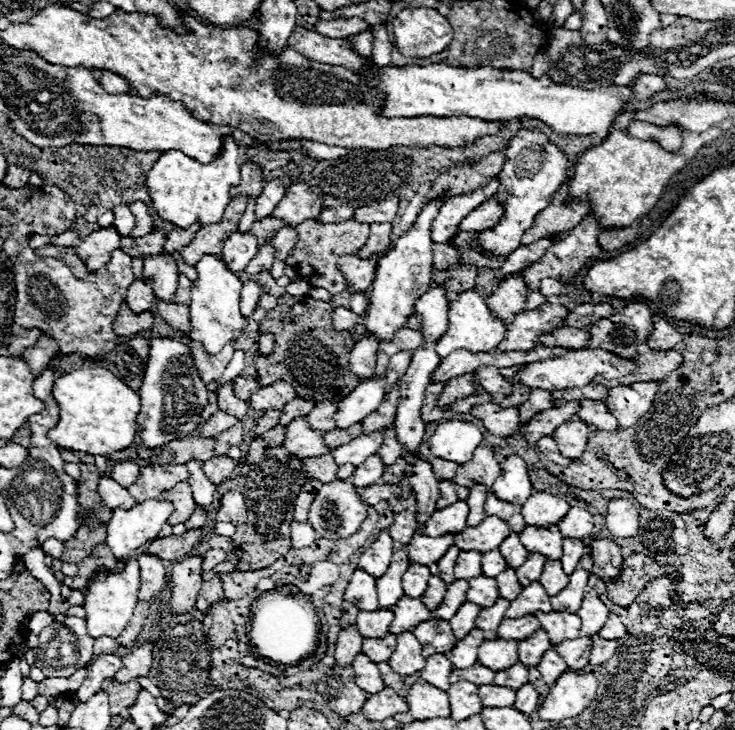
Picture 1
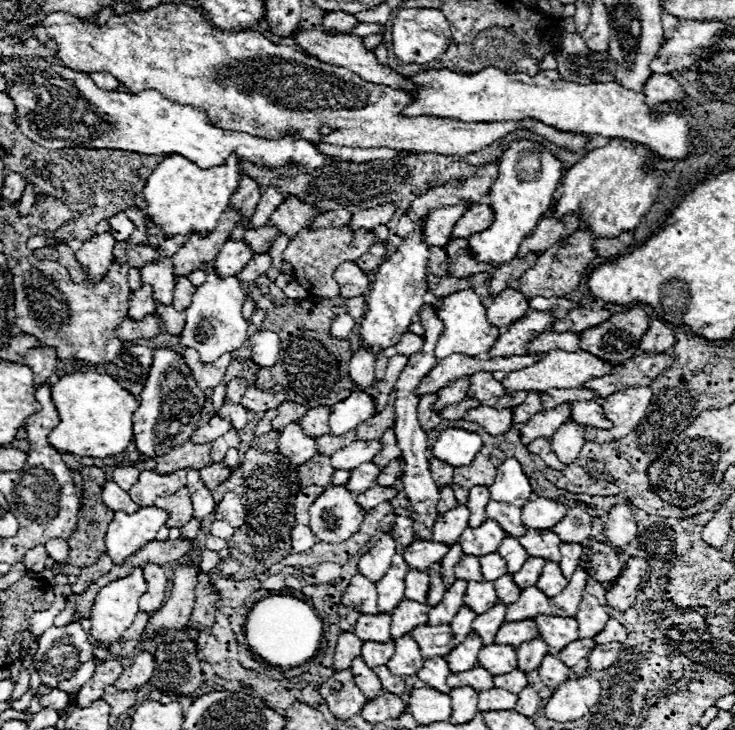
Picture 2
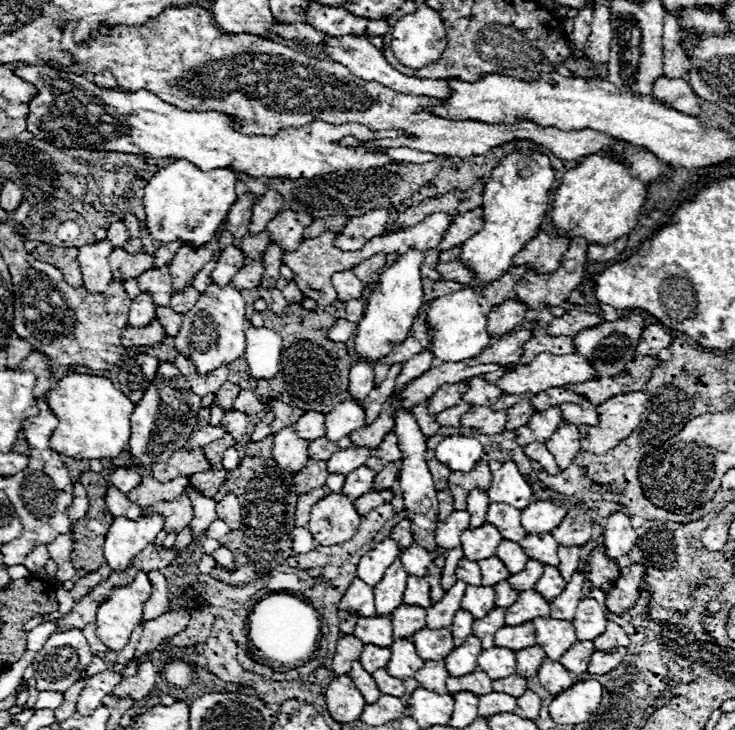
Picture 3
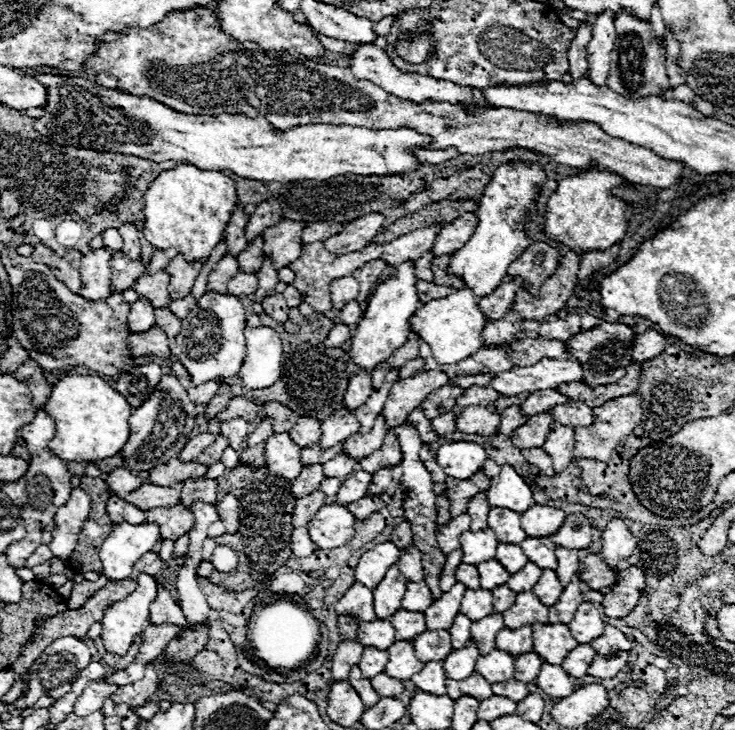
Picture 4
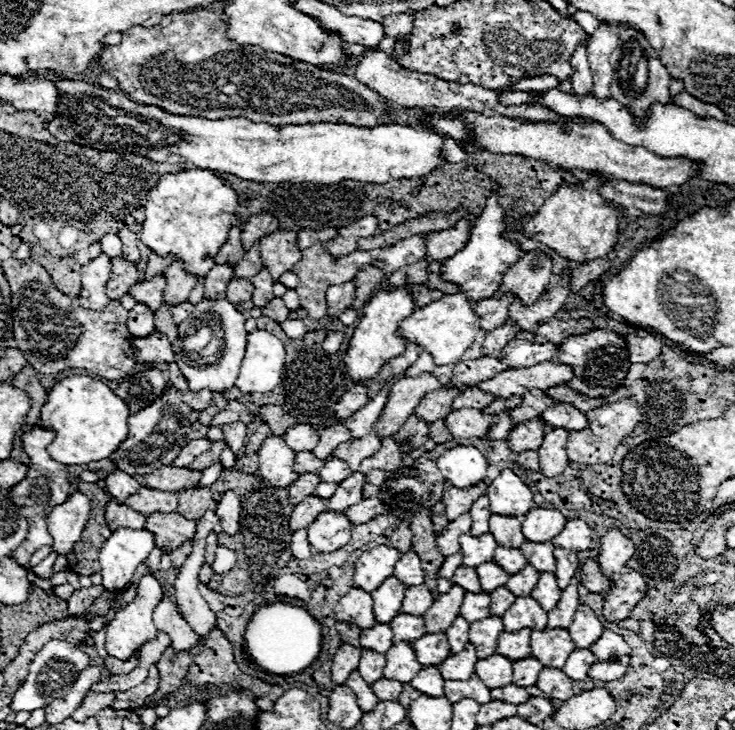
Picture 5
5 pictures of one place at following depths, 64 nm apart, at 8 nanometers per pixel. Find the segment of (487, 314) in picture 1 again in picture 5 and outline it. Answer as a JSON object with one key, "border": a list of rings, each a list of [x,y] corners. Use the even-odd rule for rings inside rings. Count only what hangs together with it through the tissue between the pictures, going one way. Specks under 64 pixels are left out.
{"border":[[[462,292],[444,296],[422,308],[416,308],[412,316],[408,316],[400,326],[400,336],[430,352],[438,366],[456,364],[464,356],[464,352],[476,342],[478,332],[480,332],[480,316],[474,312],[470,300]]]}

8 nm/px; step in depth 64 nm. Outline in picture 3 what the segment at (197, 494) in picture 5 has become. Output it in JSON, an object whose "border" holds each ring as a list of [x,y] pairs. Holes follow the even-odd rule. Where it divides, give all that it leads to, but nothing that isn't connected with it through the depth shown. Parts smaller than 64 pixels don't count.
{"border":[[[226,468],[218,470],[218,472],[212,472],[212,470],[206,470],[206,472],[198,472],[192,476],[192,484],[196,484],[196,488],[200,488],[206,496],[214,496],[220,488],[220,484],[224,482],[226,478]]]}

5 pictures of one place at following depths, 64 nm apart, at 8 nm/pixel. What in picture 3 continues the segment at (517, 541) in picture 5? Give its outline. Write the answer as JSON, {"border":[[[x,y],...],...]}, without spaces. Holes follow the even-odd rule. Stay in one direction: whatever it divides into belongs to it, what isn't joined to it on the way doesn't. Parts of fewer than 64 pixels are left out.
{"border":[[[490,502],[488,512],[486,512],[486,520],[490,524],[496,524],[496,528],[500,528],[500,534],[506,540],[520,542],[526,536],[526,530],[520,524],[520,510],[512,508],[510,504]]]}

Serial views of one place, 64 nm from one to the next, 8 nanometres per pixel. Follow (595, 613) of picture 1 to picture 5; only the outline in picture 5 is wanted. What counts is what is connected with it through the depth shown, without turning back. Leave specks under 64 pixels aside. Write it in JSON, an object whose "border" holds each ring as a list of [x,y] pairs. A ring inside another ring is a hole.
{"border":[[[580,604],[572,624],[568,626],[568,632],[570,632],[576,648],[588,648],[590,644],[594,644],[602,636],[602,630],[604,630],[602,622],[594,614],[594,610],[586,604]]]}

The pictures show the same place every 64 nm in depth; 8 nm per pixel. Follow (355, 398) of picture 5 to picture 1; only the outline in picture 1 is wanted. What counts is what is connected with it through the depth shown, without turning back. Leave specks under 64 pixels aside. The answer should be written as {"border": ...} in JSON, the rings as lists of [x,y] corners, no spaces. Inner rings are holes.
{"border":[[[362,332],[360,340],[354,344],[354,348],[350,352],[352,372],[356,372],[356,376],[360,376],[360,380],[366,380],[368,376],[374,374],[376,350],[378,350],[376,336],[372,336],[368,332]]]}

